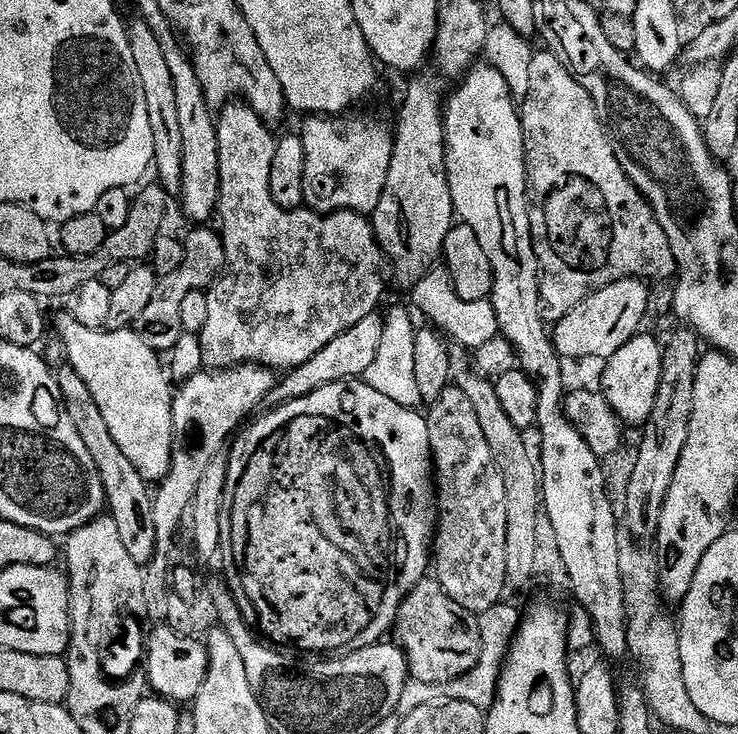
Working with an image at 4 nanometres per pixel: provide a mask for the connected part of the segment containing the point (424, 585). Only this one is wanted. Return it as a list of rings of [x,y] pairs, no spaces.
[[[435,578],[421,580],[400,604],[394,640],[408,657],[411,679],[418,682],[450,682],[473,670],[480,656],[481,634],[477,613],[458,606],[458,602],[442,590]]]

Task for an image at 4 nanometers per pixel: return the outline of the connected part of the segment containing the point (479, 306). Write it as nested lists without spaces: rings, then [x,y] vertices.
[[[447,265],[432,266],[413,286],[410,295],[415,306],[429,319],[427,321],[465,350],[475,352],[499,335],[496,311],[491,299],[466,302],[465,299],[459,298],[456,288],[452,285],[452,275]]]

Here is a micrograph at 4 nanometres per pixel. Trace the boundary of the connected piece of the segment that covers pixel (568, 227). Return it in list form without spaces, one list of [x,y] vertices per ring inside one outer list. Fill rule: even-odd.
[[[551,50],[537,51],[530,62],[530,90],[522,98],[519,105],[520,121],[524,131],[524,160],[528,163],[528,198],[530,207],[530,226],[532,227],[532,245],[536,251],[536,257],[540,263],[540,300],[544,304],[544,311],[549,321],[555,322],[569,315],[575,307],[594,295],[596,291],[603,287],[610,286],[611,283],[618,282],[620,279],[630,279],[636,277],[645,282],[653,282],[659,276],[671,277],[674,272],[672,262],[672,251],[670,242],[662,230],[662,226],[656,221],[656,215],[652,213],[652,207],[648,204],[643,194],[634,186],[626,174],[626,170],[620,165],[620,157],[616,151],[616,145],[613,144],[611,136],[608,135],[604,124],[600,121],[598,110],[590,98],[590,94],[579,82],[576,81],[572,71],[564,65],[563,60]]]

